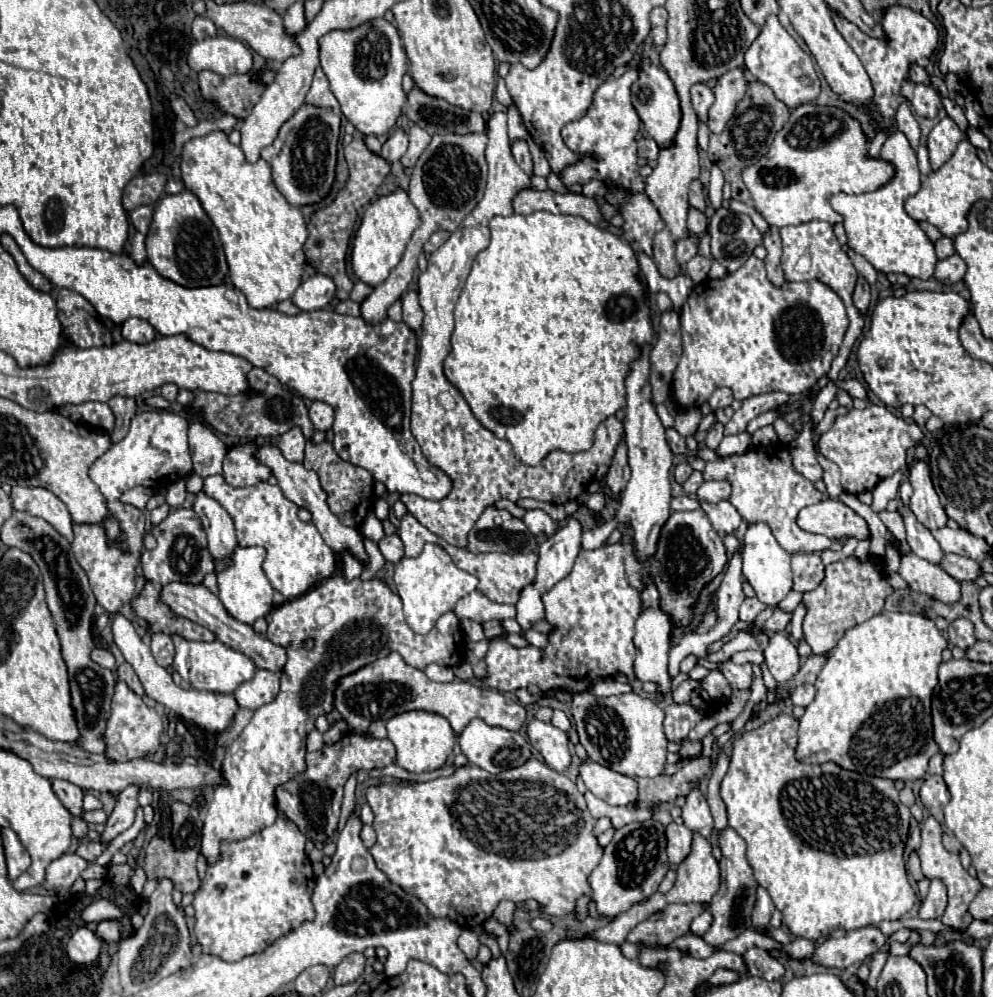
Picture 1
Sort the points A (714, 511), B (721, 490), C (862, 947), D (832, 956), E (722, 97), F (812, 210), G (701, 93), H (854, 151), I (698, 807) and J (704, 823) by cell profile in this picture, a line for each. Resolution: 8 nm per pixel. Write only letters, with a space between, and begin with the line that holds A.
A
B
C D
E
F H
G
I J

